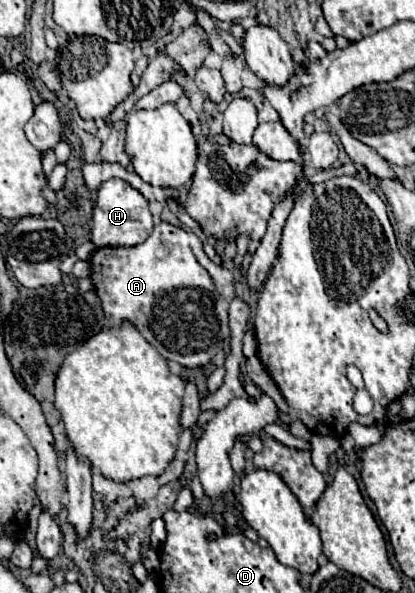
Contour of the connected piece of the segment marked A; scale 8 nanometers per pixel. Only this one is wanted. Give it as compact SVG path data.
M155 225L147 241L135 247L101 247L91 255L91 279L95 293L101 301L101 309L107 321L117 327L121 321L131 321L137 331L167 359L177 361L183 367L207 365L213 355L223 347L223 339L229 335L227 307L229 301L221 299L211 275L197 263L191 249L191 233L169 225Z

